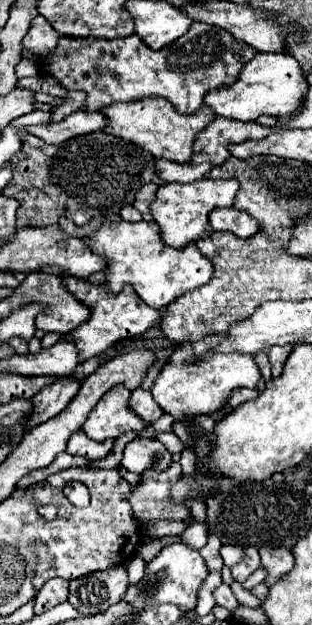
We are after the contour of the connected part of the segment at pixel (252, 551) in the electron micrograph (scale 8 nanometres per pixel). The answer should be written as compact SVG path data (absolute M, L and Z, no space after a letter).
M246 547L246 559L240 561L236 567L232 567L232 577L238 583L244 583L256 569L260 567L260 555L258 555L258 547Z

